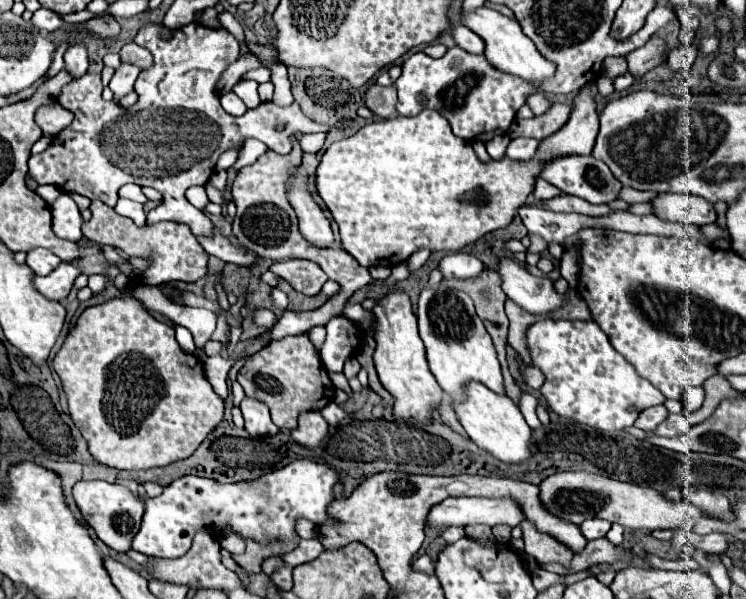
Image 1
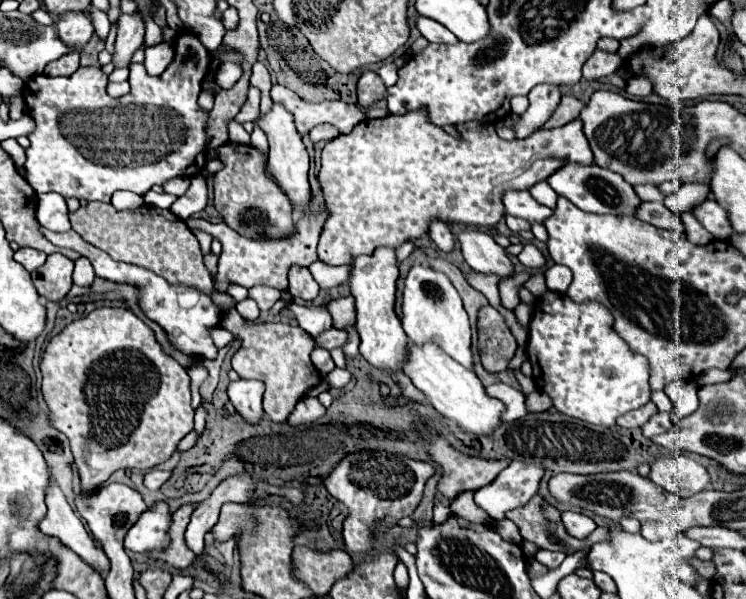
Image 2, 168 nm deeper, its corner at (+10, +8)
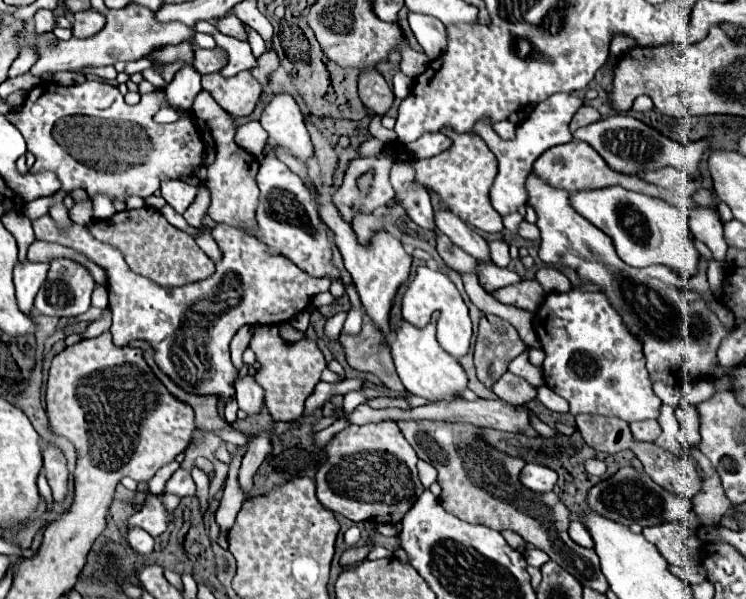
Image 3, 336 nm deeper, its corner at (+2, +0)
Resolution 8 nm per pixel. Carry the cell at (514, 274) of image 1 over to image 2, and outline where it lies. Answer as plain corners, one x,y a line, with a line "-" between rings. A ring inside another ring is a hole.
462,231
458,235
462,255
466,263
486,275
498,275
500,279
508,279
514,275
514,265
506,251
488,235
480,231

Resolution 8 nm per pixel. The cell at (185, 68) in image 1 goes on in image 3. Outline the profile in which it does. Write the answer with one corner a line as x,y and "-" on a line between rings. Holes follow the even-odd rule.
86,80
70,87
44,81
28,93
18,113
6,115
6,119
24,135
28,151
36,157
36,163
30,171
54,171
62,183
62,191
66,193
72,193
78,187
86,189
86,193
96,199
94,215
100,221
110,219
116,213
116,209
112,207
112,199
126,199
128,195
138,195
142,199
150,197
160,189
160,173
172,179
192,175
192,167
202,163
204,153
202,137
194,127
194,117
190,113
182,113
182,119
170,125
160,125
154,121
154,115
160,109
160,105
166,105
164,91
156,95
142,95
142,101
138,105
123,106
123,95
117,93
117,88
102,80

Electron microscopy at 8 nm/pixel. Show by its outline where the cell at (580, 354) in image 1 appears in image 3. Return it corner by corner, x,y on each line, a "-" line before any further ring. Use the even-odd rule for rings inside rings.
580,289
550,293
534,315
534,331
546,353
544,381
570,403
572,415
598,413
628,423
658,417
662,401
652,391
642,347
606,295

